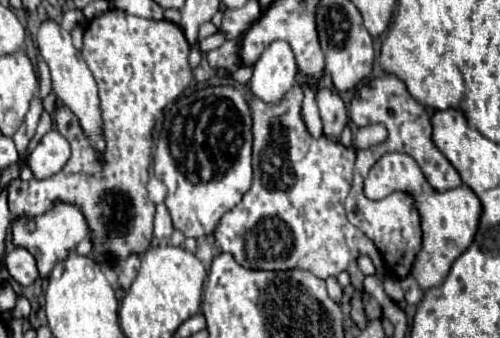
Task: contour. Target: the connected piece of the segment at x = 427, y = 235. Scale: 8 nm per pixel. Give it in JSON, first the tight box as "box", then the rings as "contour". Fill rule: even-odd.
{"box":[364,153,482,291],"contour":[[[386,153],[368,171],[364,179],[364,195],[368,199],[384,199],[394,191],[406,191],[414,199],[414,205],[422,217],[422,249],[412,265],[414,279],[418,281],[422,291],[438,287],[444,283],[454,259],[462,255],[474,239],[474,233],[478,229],[478,219],[482,213],[480,199],[466,185],[460,185],[444,193],[434,191],[426,181],[426,177],[422,175],[422,169],[418,167],[418,163],[414,163],[414,159],[410,159],[410,155]]]}

